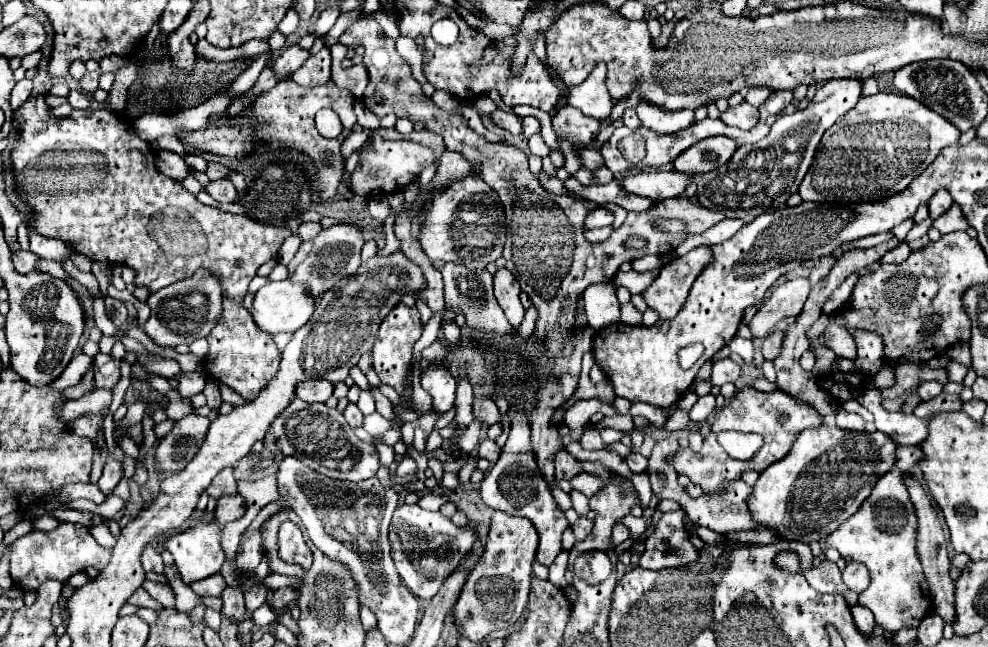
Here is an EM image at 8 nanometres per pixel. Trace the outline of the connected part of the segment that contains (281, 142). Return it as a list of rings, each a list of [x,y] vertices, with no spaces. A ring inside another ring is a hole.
[[[281,81],[271,91],[263,93],[249,111],[243,111],[243,115],[247,115],[251,123],[257,125],[257,137],[271,141],[271,149],[297,149],[307,153],[317,165],[317,181],[319,181],[317,191],[321,193],[321,199],[335,197],[343,173],[343,159],[339,147],[343,139],[351,133],[351,127],[357,123],[357,115],[353,111],[353,95],[349,91],[335,87],[333,81],[329,85],[309,87],[309,89],[299,87],[295,81]],[[325,107],[333,109],[343,123],[343,133],[335,139],[321,137],[315,127],[315,113],[317,109],[325,109]],[[323,161],[329,161],[331,167],[325,167]]]

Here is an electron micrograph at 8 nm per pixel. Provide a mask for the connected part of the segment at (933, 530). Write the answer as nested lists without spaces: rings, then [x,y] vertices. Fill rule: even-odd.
[[[905,473],[905,487],[909,491],[909,499],[913,501],[915,505],[915,517],[917,517],[917,553],[919,553],[919,559],[921,559],[921,565],[923,565],[923,571],[925,571],[925,579],[929,583],[929,591],[933,593],[933,607],[935,607],[935,613],[939,613],[943,617],[945,623],[953,623],[955,619],[955,613],[953,613],[953,581],[949,577],[949,555],[947,555],[947,543],[945,543],[945,535],[943,535],[943,527],[937,519],[937,513],[935,509],[931,507],[931,501],[925,493],[925,489],[913,479],[913,475]]]

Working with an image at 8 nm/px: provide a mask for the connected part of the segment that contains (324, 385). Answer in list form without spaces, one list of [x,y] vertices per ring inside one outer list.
[[[321,379],[301,381],[301,385],[297,385],[295,389],[295,395],[307,403],[315,403],[315,401],[325,403],[331,397],[331,393],[333,393],[333,383]]]

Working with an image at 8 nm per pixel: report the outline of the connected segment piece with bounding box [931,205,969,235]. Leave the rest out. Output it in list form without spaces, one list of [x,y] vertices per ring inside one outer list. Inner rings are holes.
[[[953,205],[949,209],[949,213],[943,213],[939,219],[933,221],[931,229],[937,229],[939,233],[955,233],[955,231],[967,231],[969,229],[969,223],[965,221],[959,205]]]

